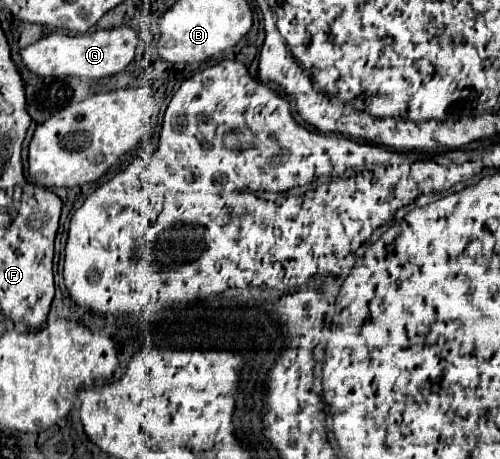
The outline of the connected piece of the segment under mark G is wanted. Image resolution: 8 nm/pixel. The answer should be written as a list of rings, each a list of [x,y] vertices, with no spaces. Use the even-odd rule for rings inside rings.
[[[129,26],[113,30],[95,30],[91,34],[67,36],[51,34],[21,50],[21,60],[35,76],[81,76],[81,78],[105,78],[123,72],[135,56],[137,32]]]

